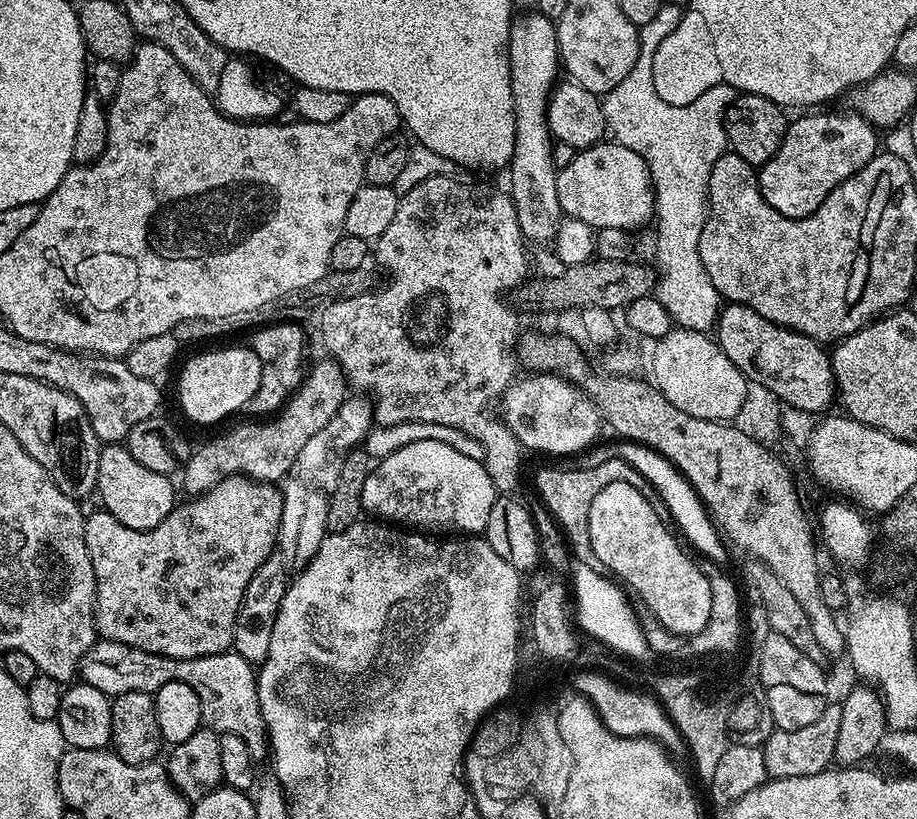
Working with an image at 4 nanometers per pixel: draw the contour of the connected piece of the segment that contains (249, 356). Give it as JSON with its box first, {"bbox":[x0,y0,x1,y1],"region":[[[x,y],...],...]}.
{"bbox":[180,347,264,424],"region":[[[251,347],[220,348],[217,352],[204,352],[201,356],[192,356],[184,364],[180,372],[180,408],[196,424],[216,424],[227,416],[232,416],[236,411],[247,409],[254,390],[258,390],[258,382],[262,378],[264,365]]]}

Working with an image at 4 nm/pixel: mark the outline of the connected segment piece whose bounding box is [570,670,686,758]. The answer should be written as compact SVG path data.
M580 670L575 675L570 681L570 687L592 704L598 718L615 735L656 740L669 756L679 758L680 755L685 755L686 745L683 737L651 691L639 692L636 688L627 688L622 684L624 682L604 672Z

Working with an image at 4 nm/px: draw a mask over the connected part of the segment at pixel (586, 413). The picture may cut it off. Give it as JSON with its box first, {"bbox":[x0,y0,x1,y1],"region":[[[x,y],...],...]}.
{"bbox":[498,374,602,456],"region":[[[528,374],[525,380],[517,379],[505,390],[498,404],[498,412],[504,425],[518,438],[521,449],[549,452],[552,456],[572,456],[575,452],[583,453],[591,449],[597,443],[596,435],[600,432],[600,424],[602,428],[602,413],[593,404],[591,396],[581,391],[573,381],[559,374]]]}

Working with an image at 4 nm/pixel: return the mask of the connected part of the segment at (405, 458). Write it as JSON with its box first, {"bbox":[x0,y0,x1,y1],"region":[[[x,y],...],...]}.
{"bbox":[362,441,497,534],"region":[[[438,441],[411,442],[396,450],[369,471],[362,486],[362,506],[369,517],[391,522],[408,530],[419,530],[424,534],[483,533],[486,518],[490,518],[490,506],[494,506],[497,498],[496,487],[483,459],[468,457],[461,451],[454,450],[453,446]]]}

